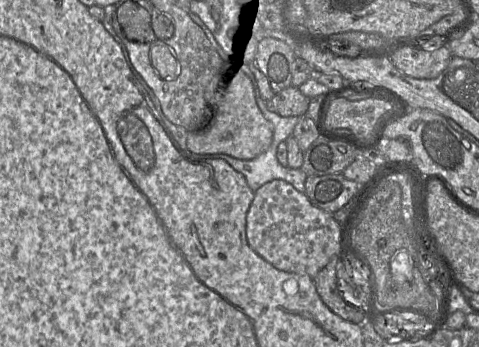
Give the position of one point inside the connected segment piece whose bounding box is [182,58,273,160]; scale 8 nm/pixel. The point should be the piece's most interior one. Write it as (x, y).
(238, 128)

